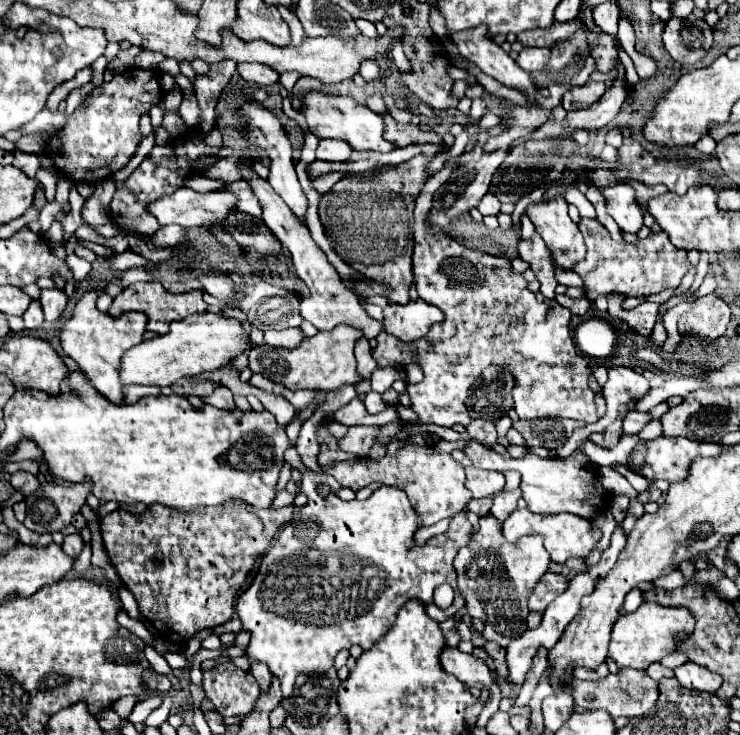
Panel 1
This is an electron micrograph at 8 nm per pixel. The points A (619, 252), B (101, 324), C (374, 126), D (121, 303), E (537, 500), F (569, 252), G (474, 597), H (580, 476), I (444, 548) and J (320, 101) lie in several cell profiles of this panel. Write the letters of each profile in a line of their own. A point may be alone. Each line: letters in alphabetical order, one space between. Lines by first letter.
A
B
C J
D
E H
F
G
I

